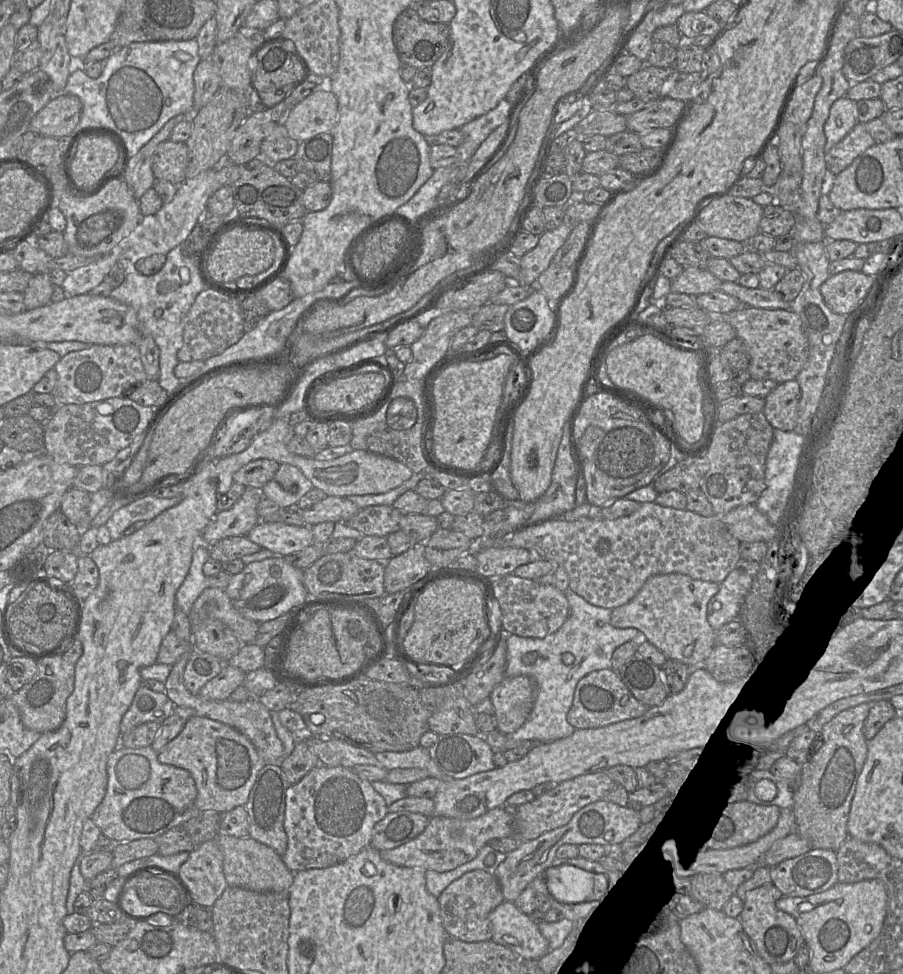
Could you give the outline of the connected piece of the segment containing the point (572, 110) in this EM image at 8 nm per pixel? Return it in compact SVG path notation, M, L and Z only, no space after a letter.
M591 90L586 91L567 104L563 104L559 101L555 108L554 115L554 120L556 122L554 130L555 136L559 136L567 131L572 131L580 121L591 113L593 106L590 101L590 92Z

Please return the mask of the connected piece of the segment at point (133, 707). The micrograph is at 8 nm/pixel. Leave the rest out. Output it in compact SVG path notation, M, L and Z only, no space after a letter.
M141 685L121 720L120 733L124 735L134 727L147 722L161 724L172 714L175 707L165 693L154 692Z

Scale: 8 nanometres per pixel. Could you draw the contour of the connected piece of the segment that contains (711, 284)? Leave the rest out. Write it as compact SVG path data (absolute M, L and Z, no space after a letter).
M684 268L672 280L671 291L698 296L720 290L721 283L708 269Z

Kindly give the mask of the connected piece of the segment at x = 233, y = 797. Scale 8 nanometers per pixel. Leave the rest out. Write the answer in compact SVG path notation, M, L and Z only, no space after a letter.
M200 716L187 721L183 730L158 753L158 760L189 771L197 787L195 806L200 812L221 814L245 806L257 775L265 765L246 736L229 725Z

